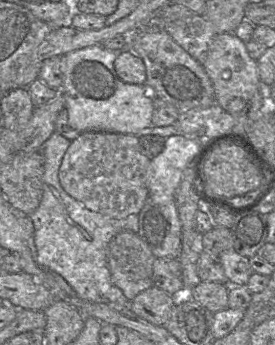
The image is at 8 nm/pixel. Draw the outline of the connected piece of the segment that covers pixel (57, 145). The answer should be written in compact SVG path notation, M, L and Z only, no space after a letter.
M58 132L44 142L40 152L44 158L43 193L36 210L29 215L34 227L37 264L62 276L82 300L101 302L103 294L112 285L107 262L107 248L119 232L138 231L138 214L112 218L94 212L71 197L59 182L59 168L71 141Z

